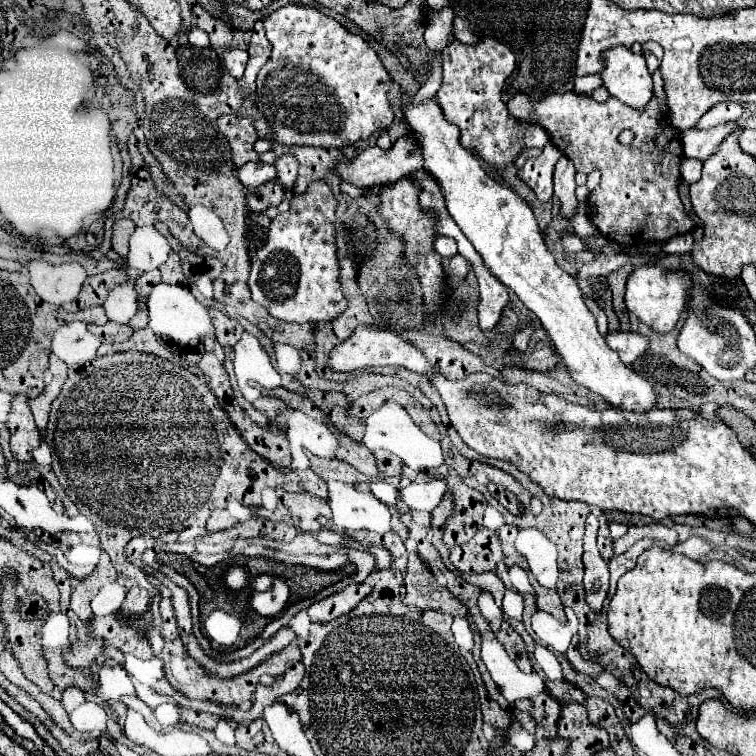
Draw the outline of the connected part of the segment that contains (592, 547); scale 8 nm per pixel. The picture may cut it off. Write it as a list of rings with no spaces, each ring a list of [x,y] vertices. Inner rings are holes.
[[[591,512],[585,526],[585,542],[583,542],[583,564],[585,564],[585,594],[587,604],[599,612],[599,604],[607,598],[609,590],[609,568],[597,550],[597,514]]]

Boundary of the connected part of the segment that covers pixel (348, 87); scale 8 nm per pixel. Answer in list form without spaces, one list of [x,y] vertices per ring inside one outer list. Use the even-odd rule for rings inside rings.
[[[291,2],[271,12],[265,18],[265,30],[273,52],[257,76],[255,104],[271,124],[275,132],[273,138],[277,142],[283,142],[287,146],[333,146],[343,150],[359,140],[367,140],[375,132],[389,130],[395,118],[389,102],[393,80],[379,60],[377,52],[361,36],[349,32],[335,18],[323,14],[321,10],[301,2]]]

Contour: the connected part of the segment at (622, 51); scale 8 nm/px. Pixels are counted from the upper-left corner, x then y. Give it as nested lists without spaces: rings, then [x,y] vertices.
[[[625,46],[609,48],[601,58],[605,68],[599,76],[607,92],[631,108],[643,108],[653,96],[653,80],[645,58]]]

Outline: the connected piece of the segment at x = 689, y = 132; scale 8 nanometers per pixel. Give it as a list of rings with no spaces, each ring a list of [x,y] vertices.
[[[725,122],[709,130],[697,130],[697,128],[687,128],[681,132],[681,144],[683,152],[687,158],[697,158],[697,160],[707,160],[711,158],[717,148],[721,146],[723,138],[735,130],[735,122]]]

